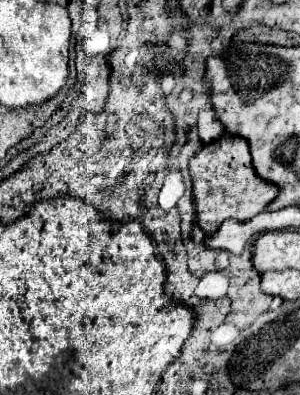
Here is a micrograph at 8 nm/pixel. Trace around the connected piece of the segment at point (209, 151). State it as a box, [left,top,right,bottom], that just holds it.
[190,133,278,233]

